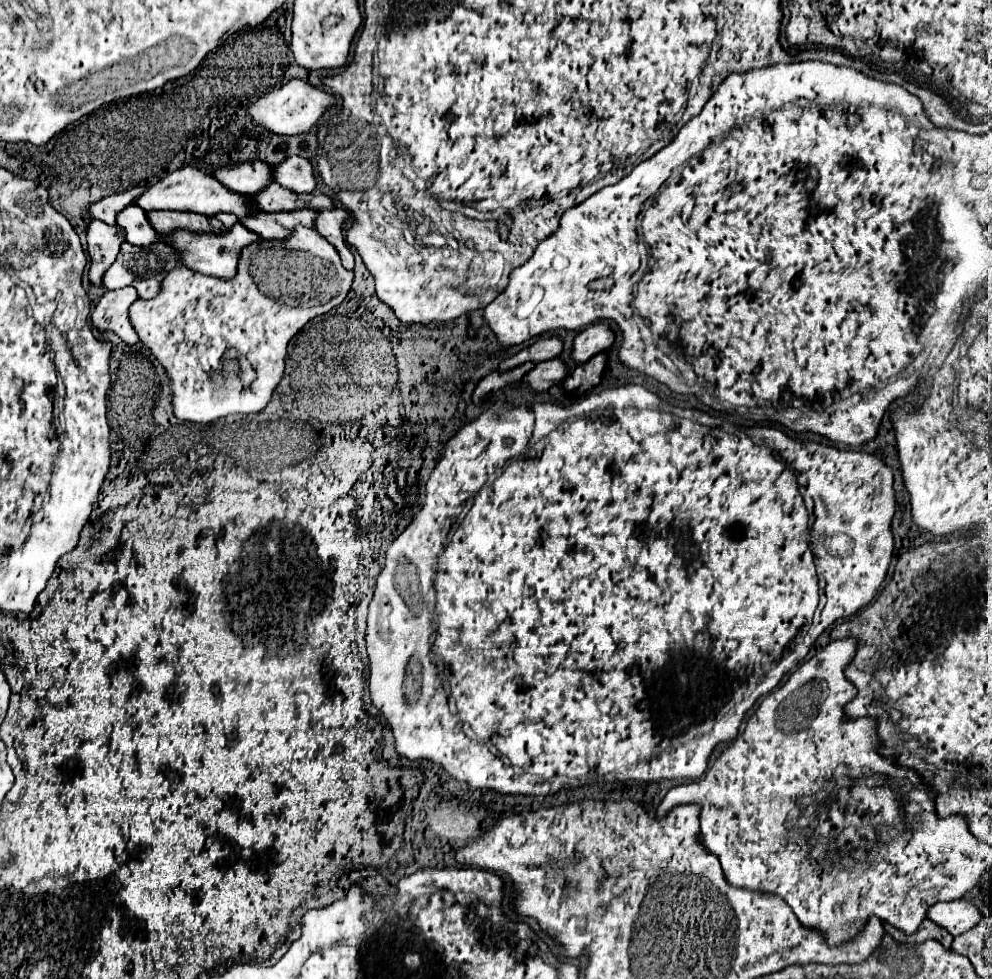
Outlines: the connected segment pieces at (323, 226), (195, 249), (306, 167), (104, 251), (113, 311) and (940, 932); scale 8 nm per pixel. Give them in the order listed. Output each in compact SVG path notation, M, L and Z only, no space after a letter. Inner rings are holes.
M340 207L322 209L322 211L318 211L314 227L322 237L326 237L336 247L336 251L340 253L342 265L346 269L354 269L354 255L348 253L348 247L344 245L344 235L342 235L342 225L346 221L348 221L348 211L346 209L340 209Z
M236 223L230 231L226 231L222 235L208 235L208 233L198 235L198 233L178 231L178 235L166 237L162 241L170 241L170 245L174 245L178 251L182 251L182 261L190 269L204 273L204 275L218 277L218 279L232 279L236 275L236 267L238 267L238 259L240 259L242 249L250 243L262 241L262 237L254 235L254 231L246 231L246 227L242 227L242 223Z
M288 157L282 165L274 167L274 181L294 193L314 193L316 175L314 165L304 157Z
M90 221L88 225L88 253L90 253L90 281L100 287L102 285L102 275L106 273L106 267L114 263L118 257L120 245L126 241L122 235L122 227L106 225L102 221Z
M122 287L118 291L106 291L96 309L92 311L92 323L100 331L114 331L124 343L138 343L138 333L130 323L128 309L138 299L134 287Z
M926 919L924 923L922 923L922 927L920 927L920 931L916 931L914 935L904 935L904 931L898 931L898 929L894 929L892 925L886 925L884 923L884 929L886 929L886 933L890 933L896 941L906 941L906 943L924 943L926 939L936 939L936 941L940 941L946 949L950 949L950 945L952 945L952 935L944 929L944 927L938 927L934 921L930 921L930 919Z

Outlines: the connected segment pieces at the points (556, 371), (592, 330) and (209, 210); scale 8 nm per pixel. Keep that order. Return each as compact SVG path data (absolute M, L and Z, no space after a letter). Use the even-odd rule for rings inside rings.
M550 359L536 363L536 367L524 377L524 383L534 391L546 391L554 383L562 383L568 375L568 367L562 359Z
M594 323L586 329L582 329L578 333L578 337L574 339L574 359L584 363L588 359L592 359L594 355L598 355L600 351L610 349L614 343L614 331L610 325L606 323Z
M182 167L176 169L174 173L162 177L156 185L146 189L146 195L142 195L136 205L140 205L144 211L152 209L176 209L176 211L192 211L192 213L202 213L202 215L218 215L218 213L234 213L238 219L242 215L250 215L254 207L250 207L250 197L248 195L238 195L234 191L226 191L222 183L216 183L216 179L208 173L198 171L196 167Z

